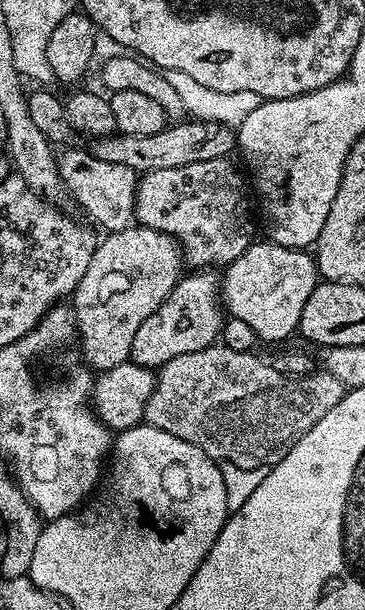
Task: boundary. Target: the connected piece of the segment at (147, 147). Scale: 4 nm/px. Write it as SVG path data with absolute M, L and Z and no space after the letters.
M178 121L163 127L160 133L147 135L103 135L93 140L92 154L100 161L112 161L112 165L128 165L133 171L145 173L156 169L176 169L180 165L192 165L196 161L212 161L231 154L236 147L236 135L221 123Z

